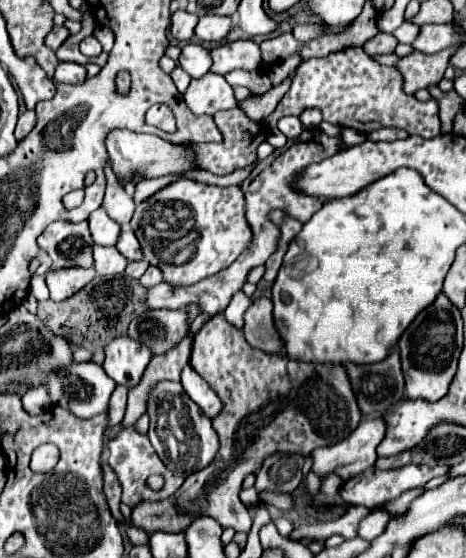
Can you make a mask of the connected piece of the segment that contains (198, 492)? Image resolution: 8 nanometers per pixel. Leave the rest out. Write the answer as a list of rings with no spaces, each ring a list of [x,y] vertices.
[[[221,313],[211,317],[195,335],[189,363],[209,383],[209,387],[217,393],[217,397],[223,403],[221,413],[213,417],[213,429],[219,435],[219,451],[205,469],[185,479],[185,483],[181,485],[181,497],[169,497],[163,501],[145,501],[133,507],[129,523],[133,527],[143,529],[149,535],[155,531],[167,531],[167,533],[185,531],[197,515],[213,517],[221,527],[233,527],[235,531],[247,533],[251,529],[251,517],[247,507],[239,499],[241,483],[247,475],[251,473],[255,475],[261,469],[263,461],[277,451],[309,455],[315,447],[327,447],[347,439],[359,425],[361,411],[357,407],[357,399],[353,395],[347,369],[343,365],[299,363],[285,355],[275,355],[255,349],[247,343],[243,331],[227,323],[227,319]]]

